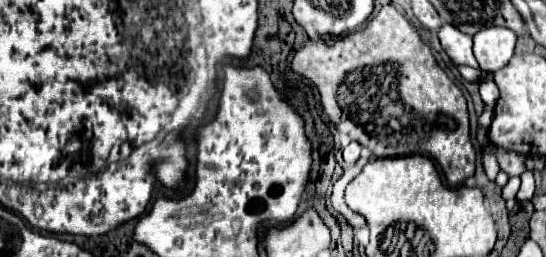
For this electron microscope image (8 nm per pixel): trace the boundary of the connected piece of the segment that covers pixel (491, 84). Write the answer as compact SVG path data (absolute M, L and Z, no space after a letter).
M494 81L484 82L479 85L479 93L486 106L494 107L500 92Z

